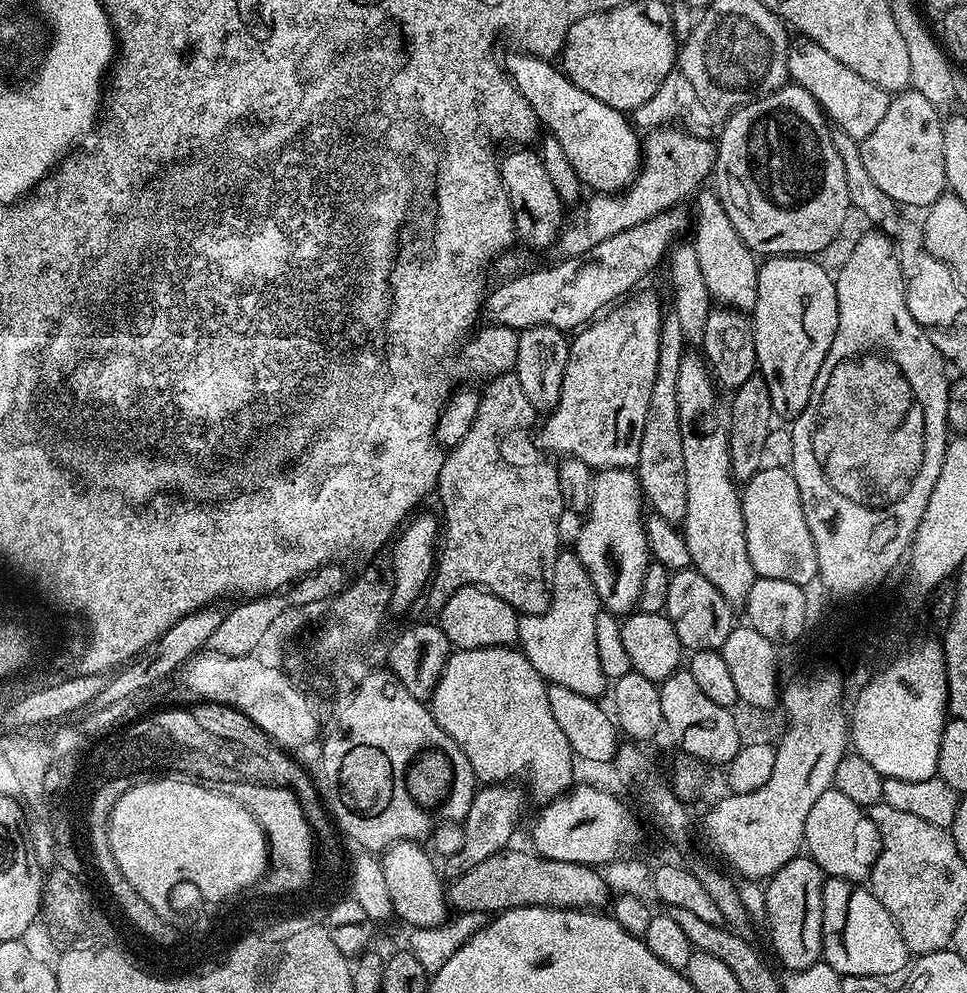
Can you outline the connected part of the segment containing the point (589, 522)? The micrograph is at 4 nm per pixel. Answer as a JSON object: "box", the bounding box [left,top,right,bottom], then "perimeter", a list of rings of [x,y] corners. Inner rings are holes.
{"box":[574,468,650,614],"perimeter":[[[605,468],[595,473],[592,502],[576,536],[574,551],[590,574],[601,605],[613,614],[631,613],[640,603],[642,578],[650,563],[648,535],[644,533],[645,504],[633,469]]]}

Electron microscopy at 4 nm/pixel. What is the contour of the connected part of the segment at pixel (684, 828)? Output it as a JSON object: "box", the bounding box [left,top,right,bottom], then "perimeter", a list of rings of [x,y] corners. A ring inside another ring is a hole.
{"box":[572,742,692,851],"perimeter":[[[630,742],[621,743],[620,751],[615,760],[610,762],[587,761],[575,757],[572,762],[573,779],[582,785],[594,786],[598,790],[607,792],[622,792],[624,788],[637,788],[647,808],[652,810],[653,818],[659,823],[661,832],[670,840],[676,840],[677,850],[686,851],[690,846],[690,832],[692,830],[692,818],[687,808],[687,803],[681,800],[671,787],[669,779],[658,773],[657,766],[651,758],[642,750]]]}

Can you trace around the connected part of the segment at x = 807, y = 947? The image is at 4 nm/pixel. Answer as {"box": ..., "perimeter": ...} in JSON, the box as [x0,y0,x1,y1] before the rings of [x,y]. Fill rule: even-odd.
{"box":[764,854,826,971],"perimeter":[[[798,854],[769,877],[764,895],[767,898],[767,927],[779,960],[787,971],[808,969],[823,955],[821,890],[826,877],[812,858]]]}

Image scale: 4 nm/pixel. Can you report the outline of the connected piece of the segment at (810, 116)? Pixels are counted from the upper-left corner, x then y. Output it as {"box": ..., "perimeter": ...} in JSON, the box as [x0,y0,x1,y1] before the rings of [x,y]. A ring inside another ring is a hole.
{"box":[715,82,852,258],"perimeter":[[[795,82],[785,84],[784,87],[779,88],[777,92],[772,92],[769,96],[759,96],[758,99],[751,100],[748,104],[737,108],[729,116],[727,122],[724,123],[724,129],[720,131],[716,144],[715,180],[715,191],[719,195],[726,214],[730,214],[730,222],[734,222],[734,230],[738,230],[742,242],[746,242],[748,248],[764,258],[773,256],[811,257],[813,254],[820,254],[816,252],[830,247],[835,242],[836,235],[843,230],[844,223],[848,220],[848,212],[850,213],[852,208],[850,194],[846,190],[846,170],[842,170],[842,158],[838,158],[838,150],[832,141],[830,121],[825,116],[824,109],[820,107],[819,102],[810,94],[810,90],[806,90],[802,85]]]}

